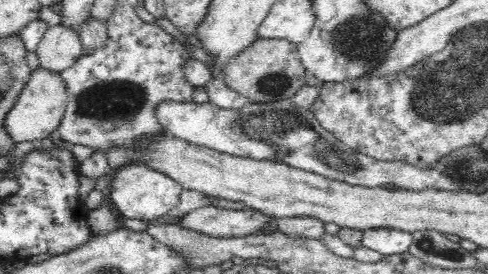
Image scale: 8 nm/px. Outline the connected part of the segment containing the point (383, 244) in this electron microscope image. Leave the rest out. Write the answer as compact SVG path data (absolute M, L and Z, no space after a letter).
M370 229L363 231L362 246L379 252L382 256L402 254L409 251L413 236L396 229Z

